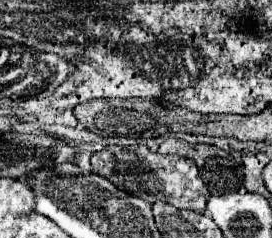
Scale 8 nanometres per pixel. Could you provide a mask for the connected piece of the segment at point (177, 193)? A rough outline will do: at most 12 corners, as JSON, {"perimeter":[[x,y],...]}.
{"perimeter":[[107,146],[91,170],[131,196],[201,212],[193,160]]}

